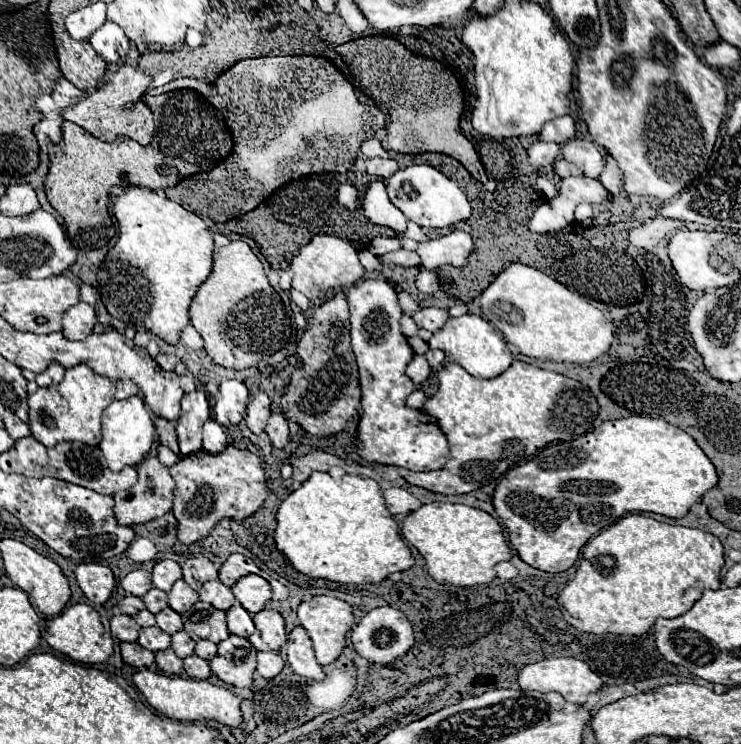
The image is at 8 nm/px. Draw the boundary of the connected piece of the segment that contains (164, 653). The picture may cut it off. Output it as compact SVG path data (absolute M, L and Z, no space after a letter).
M171 648L157 652L157 666L167 674L181 674L183 672L183 660L177 658Z

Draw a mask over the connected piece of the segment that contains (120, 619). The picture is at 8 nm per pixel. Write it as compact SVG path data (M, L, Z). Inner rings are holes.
M113 616L111 618L111 634L121 642L137 642L141 626L133 620L133 616Z

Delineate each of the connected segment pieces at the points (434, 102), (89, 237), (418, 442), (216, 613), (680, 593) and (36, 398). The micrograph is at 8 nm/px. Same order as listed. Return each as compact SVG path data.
M365 36L337 46L337 54L349 66L357 86L377 104L387 106L391 124L385 128L385 150L403 154L441 152L459 160L473 178L487 184L487 174L473 144L461 134L460 118L464 110L465 94L457 78L439 62L425 56L415 56L401 42L391 36Z
M193 90L159 94L147 104L157 120L157 130L149 146L139 146L120 136L111 144L99 142L81 126L63 120L63 140L55 144L55 154L45 178L45 194L49 204L65 220L67 236L79 254L73 274L83 282L93 282L99 262L115 244L115 228L107 210L109 188L115 184L137 184L151 190L175 186L183 178L207 172L225 160L233 148L229 128L221 114Z
M363 278L347 290L351 312L351 346L361 374L361 420L357 452L367 462L403 466L413 472L429 472L445 466L449 444L433 418L421 410L405 406L405 398L415 384L405 376L405 366L413 360L413 350L401 334L401 306L395 290L385 278Z
M197 602L191 610L187 610L181 616L183 616L185 630L197 640L205 638L205 640L219 644L221 640L225 640L229 636L225 612L213 608L205 602Z
M628 513L581 548L575 578L561 590L559 604L571 614L567 622L580 632L641 636L653 626L655 618L677 618L693 608L703 590L719 590L723 562L723 544L717 536L697 528L657 522L646 513Z
M73 366L65 370L65 378L59 386L39 388L29 394L29 428L31 434L43 446L55 446L59 442L83 442L99 446L101 442L101 414L113 402L115 384L93 372L89 366Z

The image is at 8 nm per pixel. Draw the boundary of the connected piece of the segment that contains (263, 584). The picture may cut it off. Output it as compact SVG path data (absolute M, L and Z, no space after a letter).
M247 574L239 578L231 590L249 614L261 612L265 608L265 602L271 598L269 582L257 574Z

